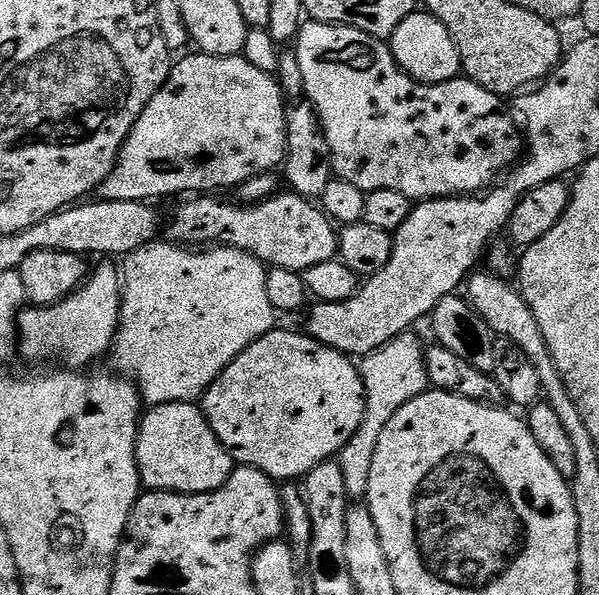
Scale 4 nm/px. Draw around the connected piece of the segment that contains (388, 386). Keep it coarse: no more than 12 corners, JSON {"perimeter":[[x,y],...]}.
{"perimeter":[[394,337],[359,360],[366,413],[338,456],[367,496],[386,421],[429,390],[425,344]]}

